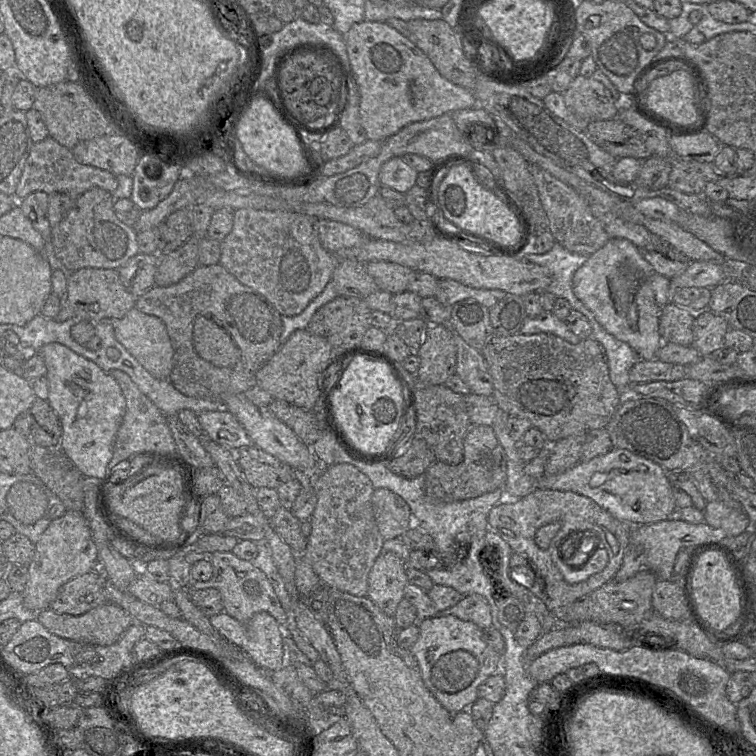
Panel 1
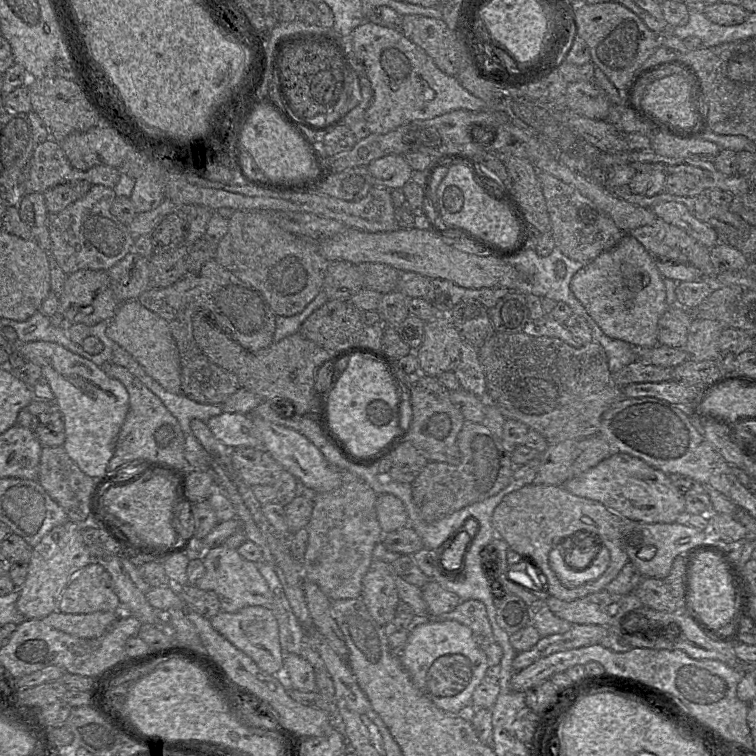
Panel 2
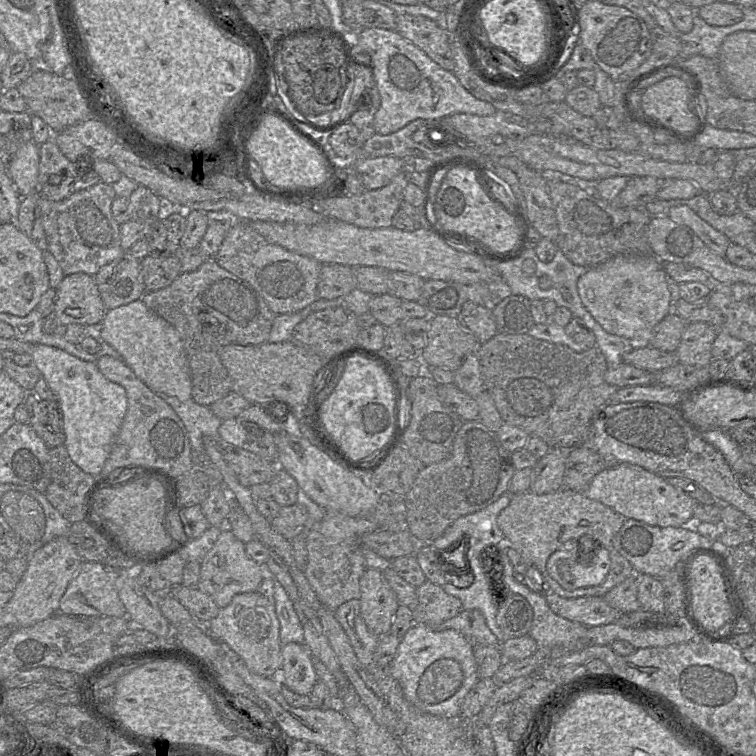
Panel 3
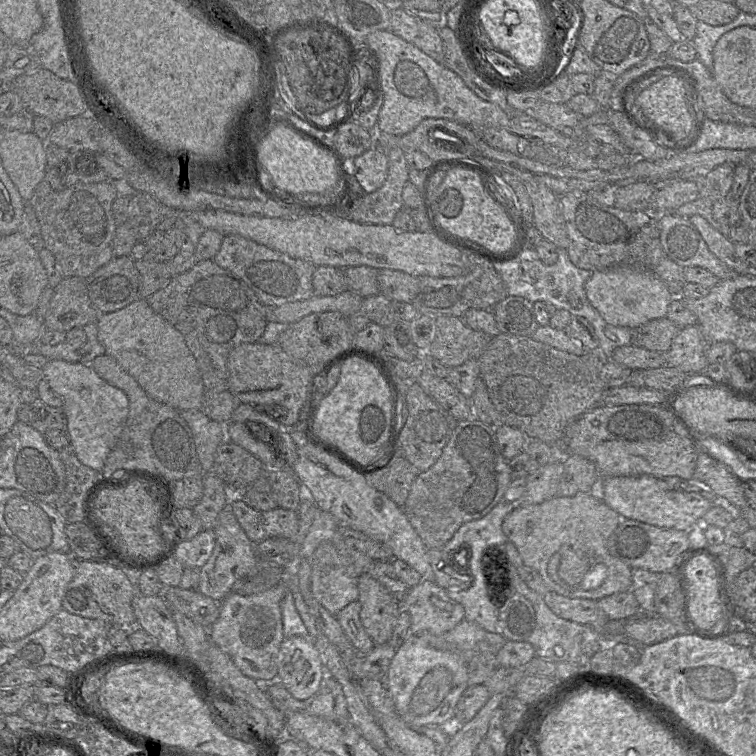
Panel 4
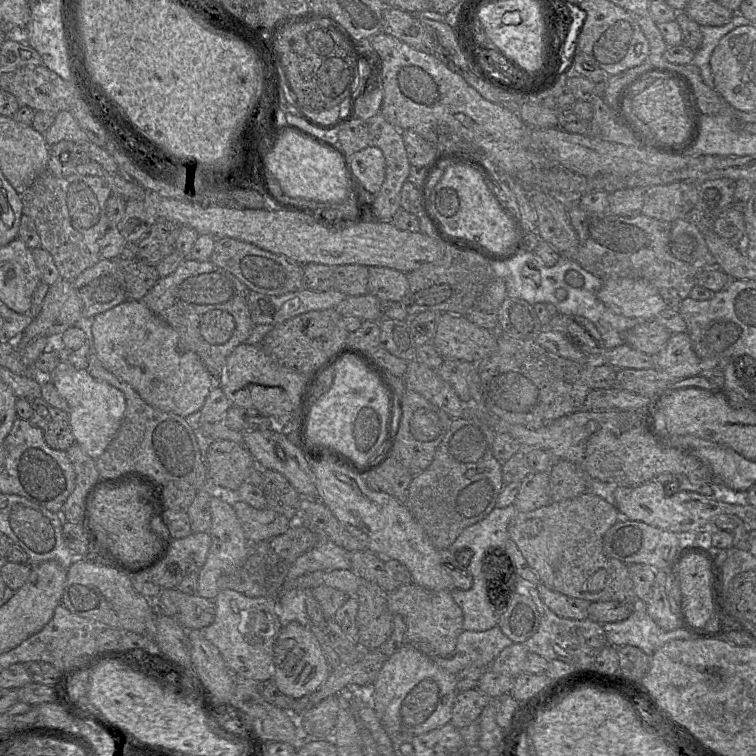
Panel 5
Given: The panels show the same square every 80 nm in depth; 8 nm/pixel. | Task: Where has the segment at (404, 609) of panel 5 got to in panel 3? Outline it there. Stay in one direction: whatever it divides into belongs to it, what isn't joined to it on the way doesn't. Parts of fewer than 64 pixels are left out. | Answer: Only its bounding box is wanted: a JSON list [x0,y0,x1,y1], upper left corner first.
[413,580,464,625]

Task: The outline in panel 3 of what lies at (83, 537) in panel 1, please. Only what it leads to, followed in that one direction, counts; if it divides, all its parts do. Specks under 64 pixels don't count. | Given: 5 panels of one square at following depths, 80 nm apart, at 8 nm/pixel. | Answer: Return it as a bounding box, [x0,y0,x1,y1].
[5,536,83,627]

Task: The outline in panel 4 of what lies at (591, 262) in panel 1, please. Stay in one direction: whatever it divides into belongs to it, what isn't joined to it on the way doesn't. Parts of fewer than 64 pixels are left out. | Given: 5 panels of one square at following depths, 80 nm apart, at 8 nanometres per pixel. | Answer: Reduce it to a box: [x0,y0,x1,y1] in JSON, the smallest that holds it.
[584,266,672,328]

